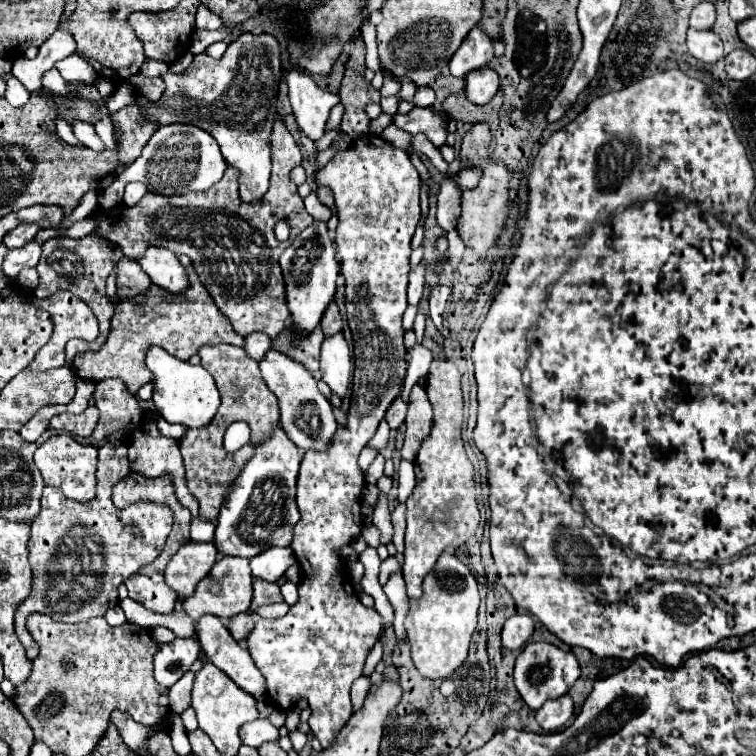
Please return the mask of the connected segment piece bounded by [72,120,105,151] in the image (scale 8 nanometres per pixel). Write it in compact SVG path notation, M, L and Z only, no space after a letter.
M76 120L72 124L72 128L76 138L88 148L95 151L103 151L105 149L104 143L97 136L94 127L89 123Z

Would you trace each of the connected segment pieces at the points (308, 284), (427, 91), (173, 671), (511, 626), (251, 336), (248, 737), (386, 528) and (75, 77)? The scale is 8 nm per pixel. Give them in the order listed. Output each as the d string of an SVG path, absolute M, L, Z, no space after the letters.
M314 221L308 229L304 229L294 243L286 251L288 261L280 261L284 279L286 279L286 301L288 309L292 313L292 323L296 331L308 333L314 327L318 327L320 317L326 309L326 305L332 301L336 291L336 277L338 277L338 261L336 261L336 249L332 243L332 233L328 231L328 225L324 221Z
M430 85L426 87L418 87L416 89L416 95L414 95L414 101L412 101L416 107L430 107L436 103L436 93Z
M198 633L192 637L176 637L172 643L162 643L154 655L154 679L162 687L172 687L198 659Z
M514 615L504 623L502 645L506 649L522 649L534 633L534 621L530 615Z
M248 333L244 337L244 351L252 359L260 361L264 357L264 353L270 351L270 337L266 337L264 333Z
M256 719L240 727L240 739L248 747L260 747L266 741L278 739L278 729L268 719Z
M378 493L378 501L374 507L374 519L372 523L380 529L380 541L382 545L392 541L392 523L390 523L390 507L388 507L388 495Z
M76 53L74 55L68 55L62 61L58 61L54 67L60 71L60 75L66 81L84 81L84 83L90 83L92 85L94 75L96 75L94 69L92 69L92 65L86 59L78 57Z

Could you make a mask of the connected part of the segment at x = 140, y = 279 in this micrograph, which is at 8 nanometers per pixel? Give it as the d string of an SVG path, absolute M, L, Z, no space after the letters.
M122 257L118 261L118 277L116 277L118 299L130 299L130 297L142 293L144 289L148 289L150 285L152 285L150 277L146 277L146 273L142 271L142 267L136 259Z

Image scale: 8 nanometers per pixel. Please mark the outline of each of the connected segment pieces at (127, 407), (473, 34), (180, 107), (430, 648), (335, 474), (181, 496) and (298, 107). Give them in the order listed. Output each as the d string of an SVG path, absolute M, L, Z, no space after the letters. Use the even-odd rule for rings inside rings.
M118 379L98 381L94 401L100 409L100 421L96 433L86 439L86 443L102 447L110 439L108 433L118 433L118 439L128 439L142 421L142 407L138 405L138 399L126 393L126 387Z
M478 27L470 31L470 35L462 41L458 51L452 55L448 67L454 77L466 77L470 71L484 67L494 57L492 39L484 35Z
M242 33L236 41L232 41L228 45L222 59L212 59L206 53L198 53L198 55L194 55L190 67L182 75L168 71L164 75L164 81L166 81L164 95L158 101L142 99L140 107L142 107L142 113L148 119L154 119L160 127L172 125L172 123L196 125L200 129L206 129L214 139L216 139L216 133L220 133L218 145L220 145L224 159L228 161L228 165L240 169L240 199L246 203L252 203L252 201L258 201L260 197L264 197L268 191L268 179L270 179L268 133L270 133L272 119L276 119L274 117L276 115L276 99L278 99L276 89L280 85L280 77L282 77L282 63L280 63L278 39L270 33L262 33L262 35ZM252 119L268 119L268 123L264 125L258 121L252 129Z
M442 553L436 567L424 577L424 595L420 599L410 599L410 611L406 615L412 659L424 677L444 679L464 663L476 629L478 607L480 593L476 575L456 555Z
M368 133L368 137L358 137L350 143L350 147L338 155L332 157L332 161L320 169L316 173L316 183L318 185L326 185L332 193L334 193L334 203L336 203L336 213L338 213L338 227L336 227L336 245L338 245L338 259L340 259L340 265L342 265L342 275L346 277L346 309L348 309L348 325L350 325L350 331L352 331L352 337L354 337L354 359L356 359L356 369L354 369L354 379L352 379L352 397L350 397L350 407L348 407L348 413L346 413L346 425L338 425L336 429L336 435L334 439L330 441L330 445L324 449L324 451L306 451L302 463L300 463L300 471L298 471L298 491L296 491L296 505L298 505L298 511L300 511L300 521L294 525L294 537L292 537L292 543L290 543L290 549L294 551L296 559L298 559L298 565L302 567L302 581L298 583L298 603L294 603L290 607L290 611L280 617L280 619L264 619L260 617L256 621L256 627L250 631L248 639L246 639L246 645L248 645L248 651L252 653L252 659L256 661L256 667L260 669L260 673L264 675L266 679L266 699L268 703L272 703L274 707L280 707L280 709L288 709L288 707L294 707L298 701L308 701L310 709L312 709L312 715L310 715L310 729L312 733L316 735L316 739L320 741L322 747L330 747L334 737L340 733L342 725L350 719L350 713L352 713L352 701L350 701L350 685L356 677L362 675L362 669L364 669L364 661L366 661L366 655L370 653L370 649L374 647L374 643L378 641L380 633L382 633L382 617L376 609L368 609L360 603L358 599L358 593L354 591L350 579L348 579L348 573L346 573L346 559L340 555L340 549L350 545L352 539L356 539L362 531L362 515L360 515L360 503L362 503L362 491L364 491L364 473L358 465L358 455L362 451L362 447L374 437L376 433L376 427L378 423L384 419L384 413L386 413L386 405L390 405L390 401L394 401L394 397L400 395L400 383L406 375L406 349L404 349L404 343L402 343L402 337L404 337L404 329L402 329L402 313L404 309L408 307L406 303L406 285L408 285L408 259L410 259L410 239L416 231L416 225L420 223L420 177L418 177L418 171L412 167L410 163L410 157L406 151L402 149L396 149L392 147L390 143L386 143L382 137L374 137L372 133Z
M148 415L144 417L144 423L134 431L132 435L132 441L130 441L130 447L128 447L128 459L130 459L130 467L132 471L144 475L144 477L150 477L150 479L156 479L156 477L162 477L162 475L168 475L172 479L172 485L174 485L174 493L176 493L176 499L180 505L188 507L192 517L198 517L198 503L194 501L194 497L190 495L188 487L186 487L186 479L184 479L184 465L182 465L182 455L178 451L178 445L176 445L176 439L168 439L164 435L160 435L160 431L156 429L156 425L148 419Z
M296 67L288 71L286 83L290 89L288 99L292 113L298 121L300 131L312 141L320 139L324 135L328 113L336 103L340 103L340 97L320 89L306 71Z

